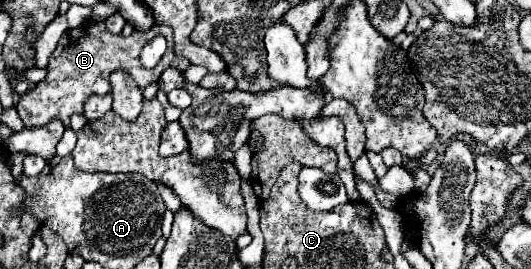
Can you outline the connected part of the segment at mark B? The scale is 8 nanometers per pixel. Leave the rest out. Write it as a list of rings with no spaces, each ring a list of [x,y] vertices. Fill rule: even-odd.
[[[87,21],[83,27],[71,29],[71,33],[65,33],[65,35],[71,35],[71,37],[65,37],[57,45],[55,53],[51,55],[45,81],[41,81],[41,85],[37,85],[28,93],[21,95],[16,105],[25,127],[41,127],[41,125],[49,123],[53,117],[61,119],[65,123],[65,127],[69,127],[69,117],[73,113],[83,113],[83,103],[87,101],[89,95],[107,95],[107,91],[111,89],[109,75],[117,69],[131,73],[135,77],[137,85],[141,89],[145,89],[145,85],[149,85],[151,81],[157,81],[157,77],[161,75],[161,69],[167,69],[169,65],[173,65],[173,67],[185,71],[189,67],[189,61],[185,61],[183,57],[177,57],[173,53],[173,37],[171,37],[173,33],[165,25],[155,25],[147,33],[135,31],[133,35],[125,37],[125,35],[109,33],[103,23]],[[157,35],[163,35],[167,39],[167,51],[153,69],[145,69],[139,61],[141,49],[145,47],[145,43],[149,43]]]

